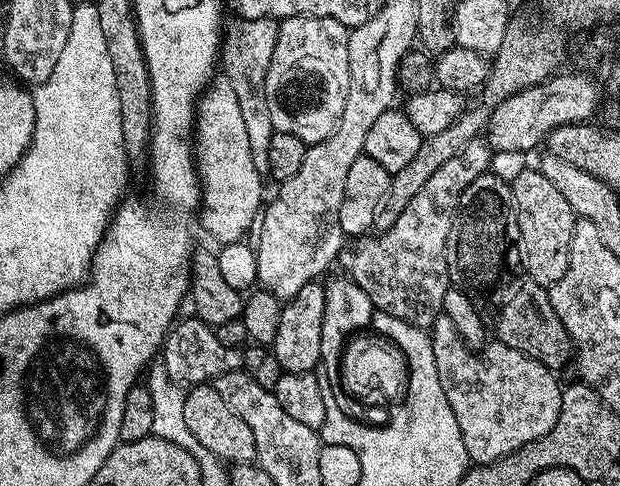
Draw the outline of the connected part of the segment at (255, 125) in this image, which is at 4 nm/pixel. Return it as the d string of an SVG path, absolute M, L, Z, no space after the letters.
M273 17L264 19L252 19L242 21L235 33L227 32L224 44L220 50L220 69L232 83L232 92L236 94L236 100L240 106L240 112L244 119L244 128L248 134L248 148L252 150L252 163L258 174L269 174L268 146L272 144L272 135L276 130L272 127L272 111L268 111L268 99L266 98L266 80L268 79L268 66L272 63L272 51L276 51L276 39L278 38L279 22Z

